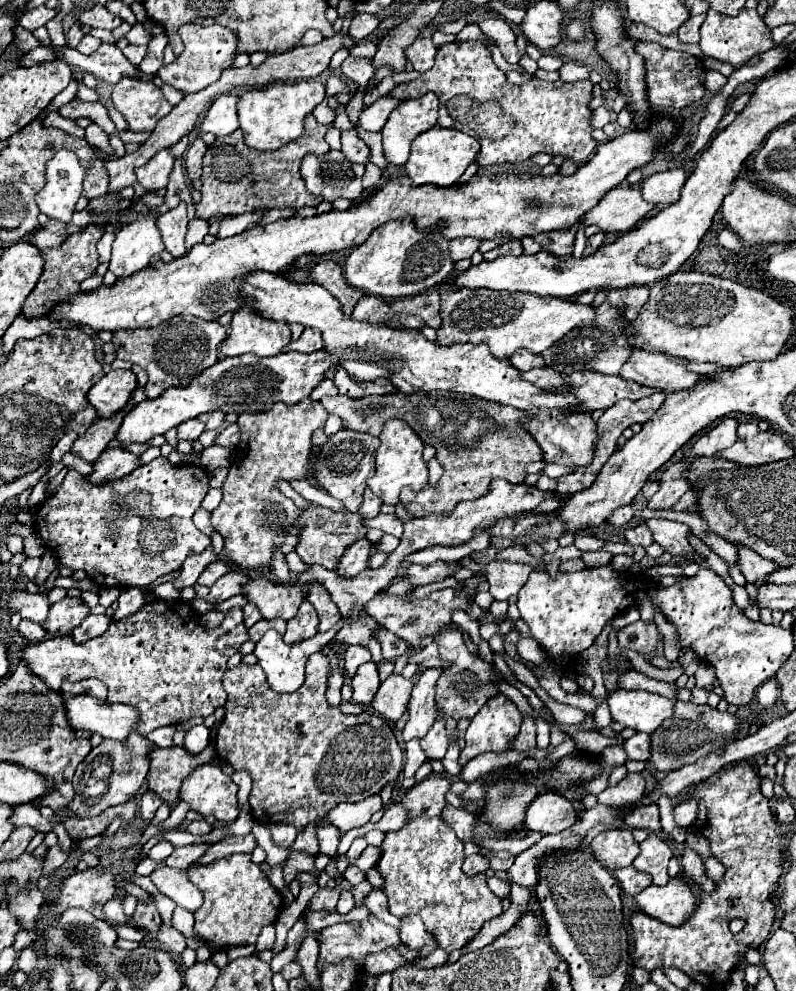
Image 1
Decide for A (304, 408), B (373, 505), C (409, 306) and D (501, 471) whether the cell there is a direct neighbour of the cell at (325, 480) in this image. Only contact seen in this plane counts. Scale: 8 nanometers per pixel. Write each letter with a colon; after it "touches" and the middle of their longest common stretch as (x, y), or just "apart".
A: touches (311, 463)
B: touches (362, 498)
C: apart
D: touches (361, 431)

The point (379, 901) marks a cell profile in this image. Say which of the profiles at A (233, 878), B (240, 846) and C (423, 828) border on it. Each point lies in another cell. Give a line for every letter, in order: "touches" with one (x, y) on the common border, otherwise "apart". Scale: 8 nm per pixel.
A: apart
B: apart
C: touches (386, 905)

